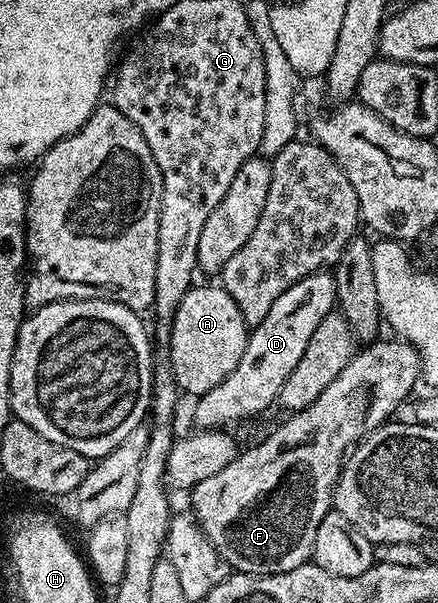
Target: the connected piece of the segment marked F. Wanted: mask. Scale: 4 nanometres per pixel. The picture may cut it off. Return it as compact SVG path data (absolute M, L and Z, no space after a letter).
M400 338L383 339L368 343L352 356L345 370L341 370L341 374L337 374L337 378L325 386L317 402L302 412L288 415L288 420L276 432L269 433L252 448L244 447L223 470L190 489L190 507L195 519L221 558L225 558L227 565L235 572L247 572L250 576L272 576L293 570L312 559L317 526L321 526L325 514L332 511L335 483L339 481L344 460L368 432L380 428L394 417L391 415L398 410L399 403L421 380L418 350Z

